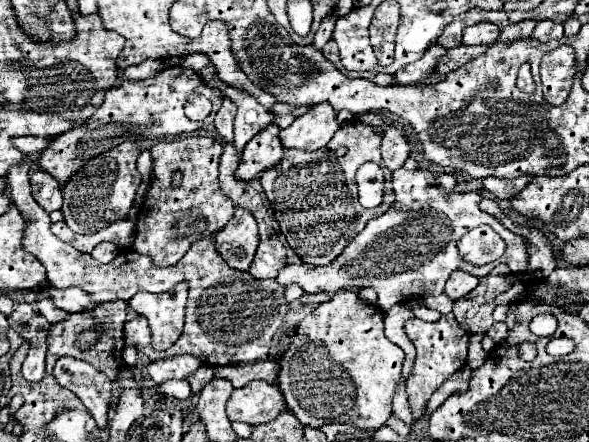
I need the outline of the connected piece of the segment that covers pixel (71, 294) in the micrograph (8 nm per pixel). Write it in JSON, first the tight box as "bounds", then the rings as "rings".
{"bounds":[38,280,98,312],"rings":[[[46,280],[38,284],[42,290],[50,290],[50,298],[52,302],[68,312],[82,312],[82,310],[92,310],[94,306],[98,306],[98,302],[92,300],[92,294],[84,294],[84,290],[78,288],[66,288],[66,290],[58,290],[54,286],[50,286]]]}

